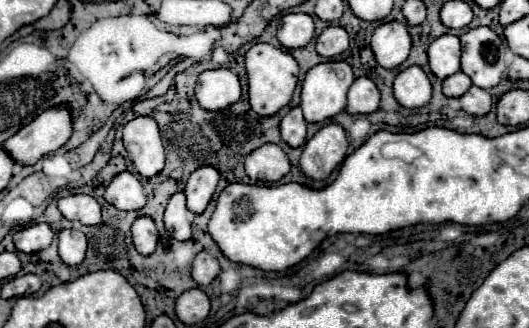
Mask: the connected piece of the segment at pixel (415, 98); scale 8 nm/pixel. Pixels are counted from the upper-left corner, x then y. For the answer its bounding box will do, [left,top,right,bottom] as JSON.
[394,66,432,108]

